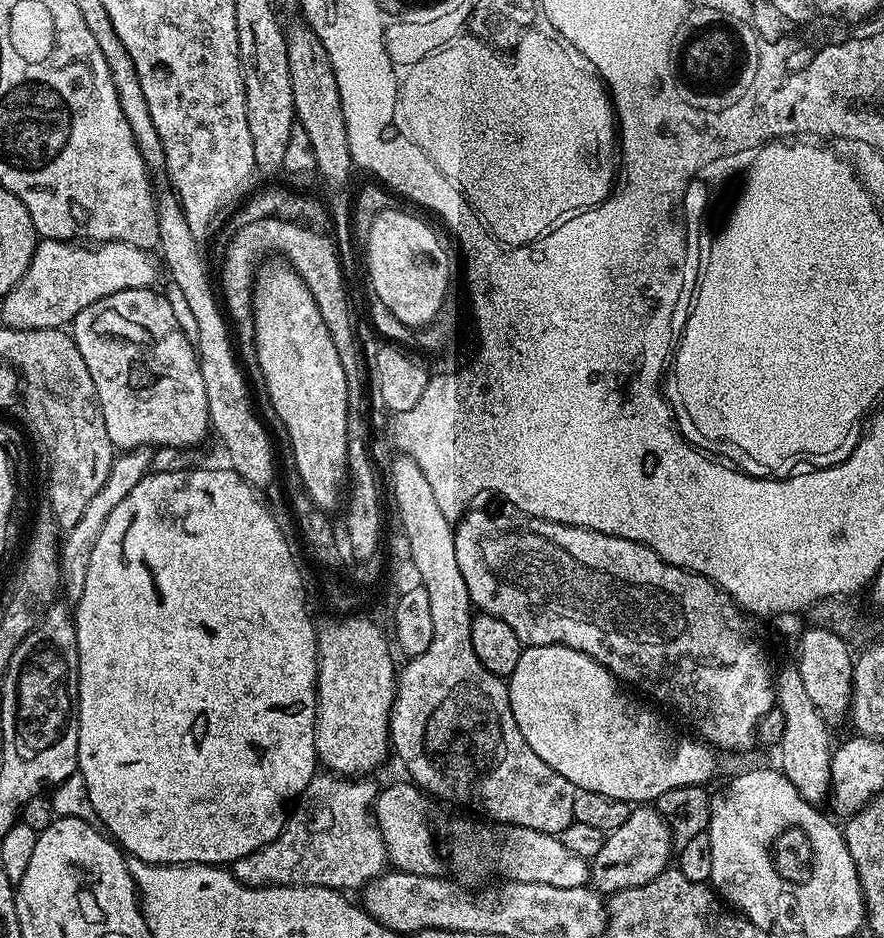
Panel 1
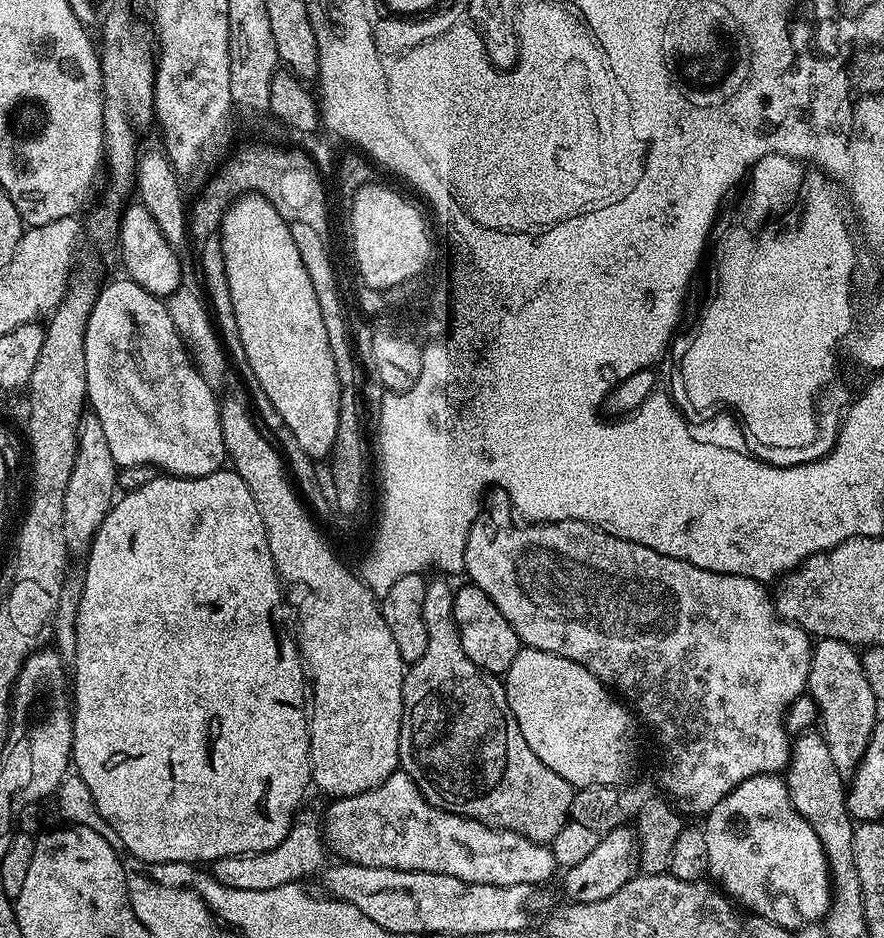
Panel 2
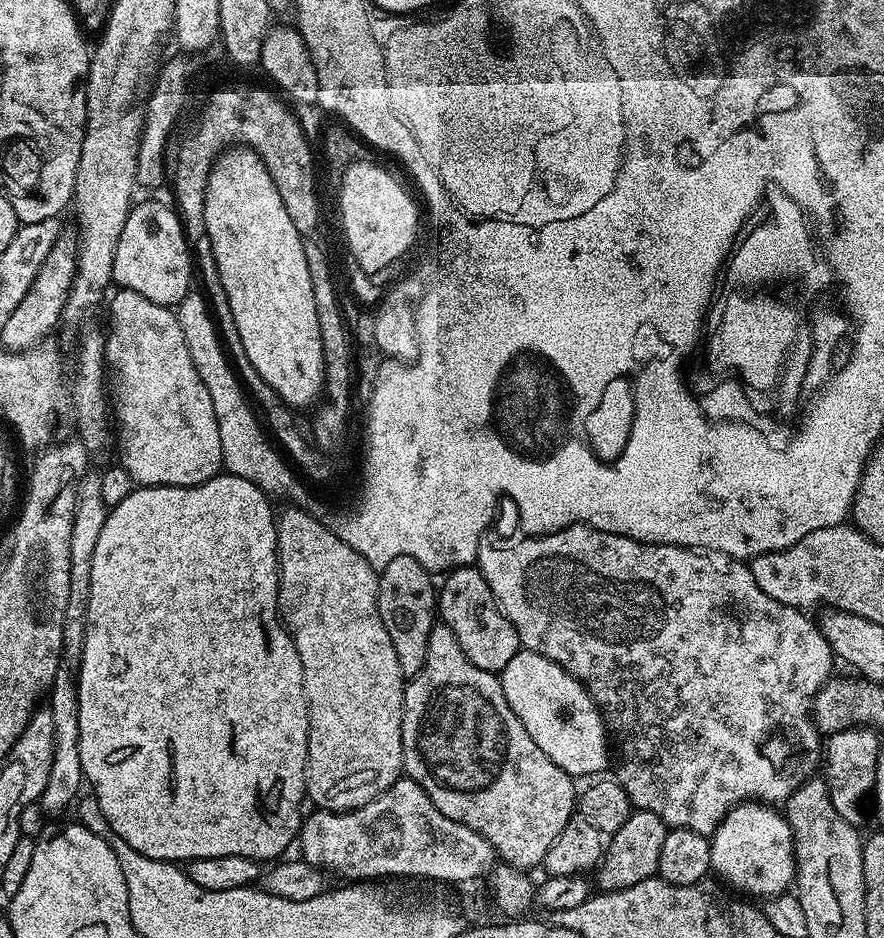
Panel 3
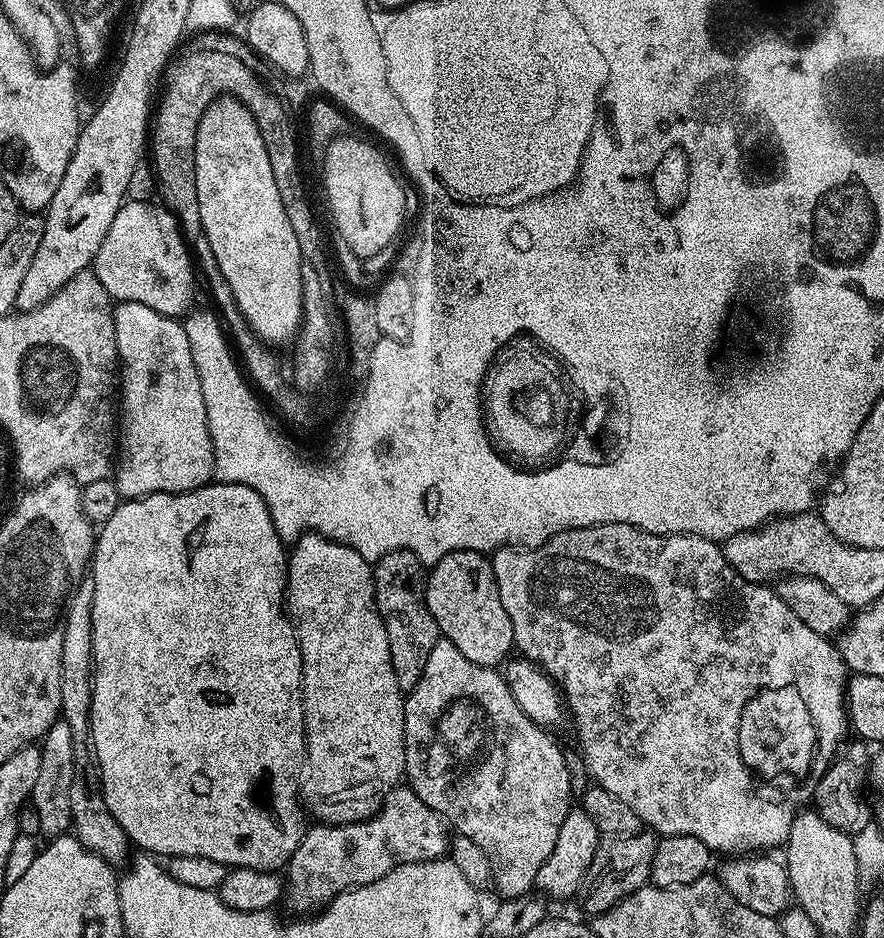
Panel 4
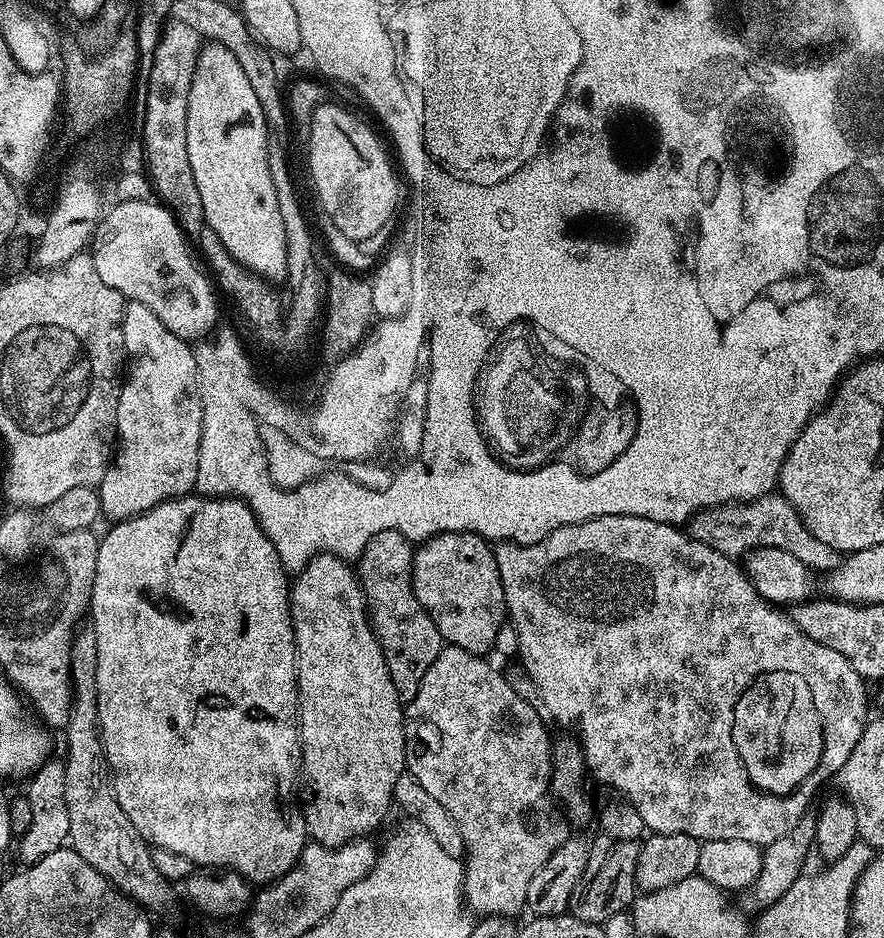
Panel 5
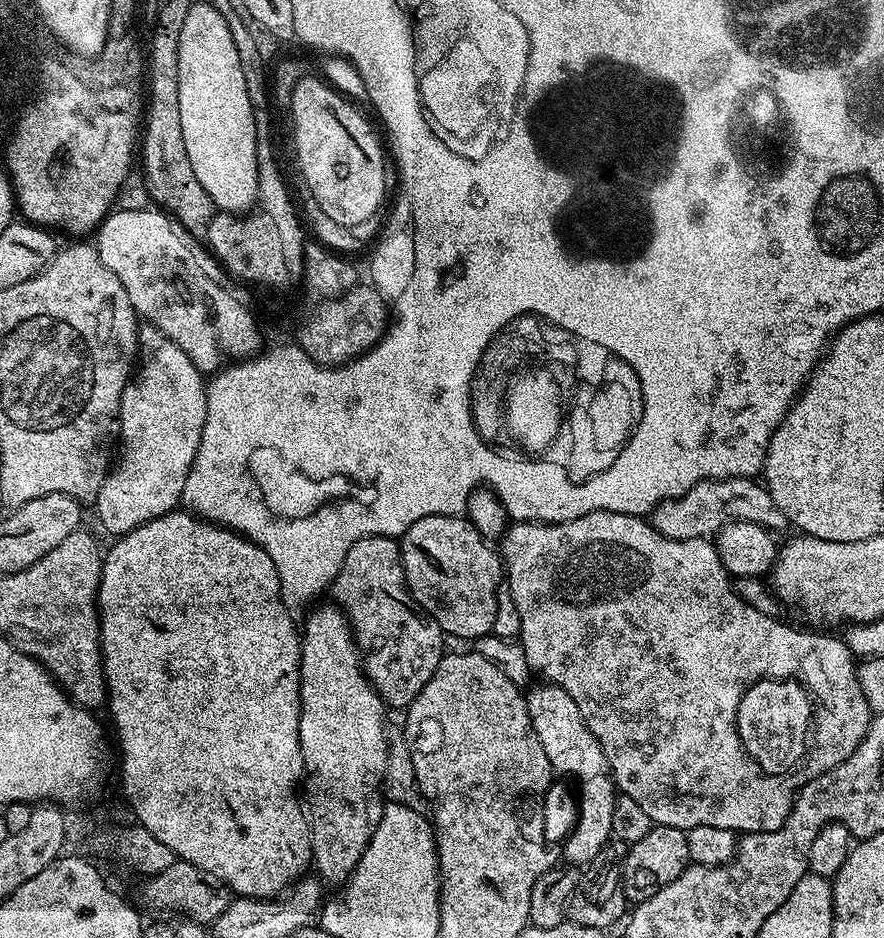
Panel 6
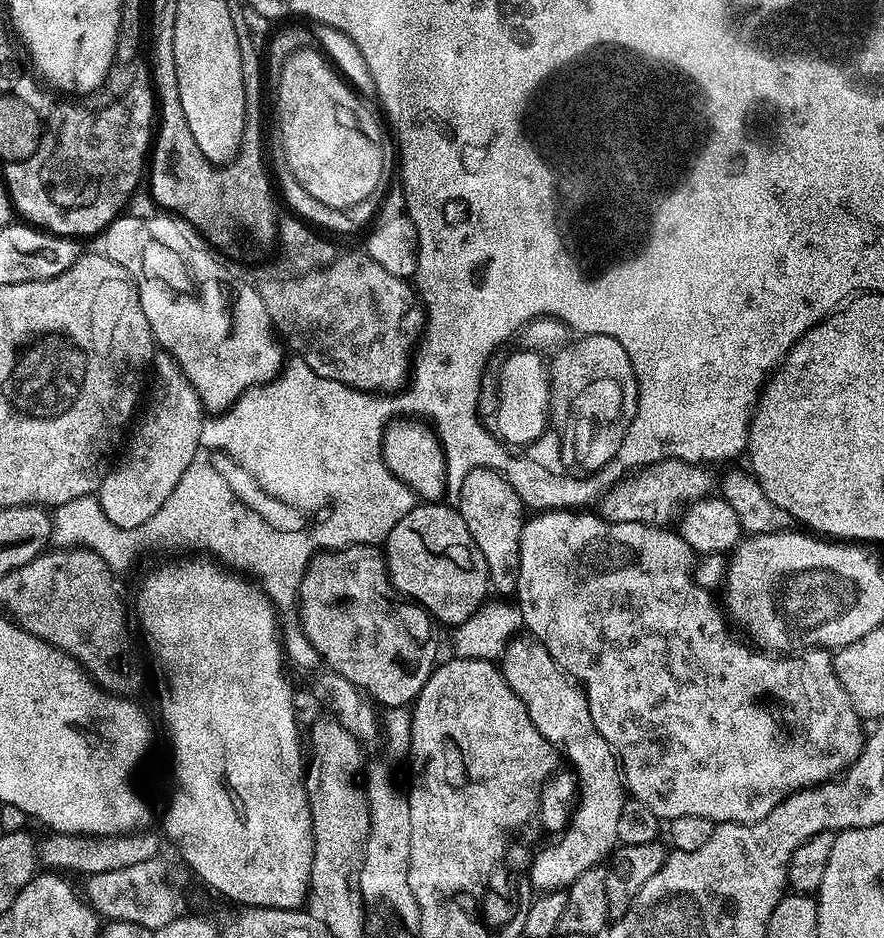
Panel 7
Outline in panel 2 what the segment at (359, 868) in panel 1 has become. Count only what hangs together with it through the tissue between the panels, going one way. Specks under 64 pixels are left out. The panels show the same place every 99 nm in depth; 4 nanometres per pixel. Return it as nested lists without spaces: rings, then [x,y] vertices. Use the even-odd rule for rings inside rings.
[[[301,811],[292,821],[292,829],[286,839],[278,842],[274,850],[230,854],[226,858],[211,861],[210,871],[219,884],[230,886],[230,890],[274,890],[278,886],[300,884],[316,871],[317,875],[326,864],[324,852],[326,853],[326,841],[321,817]]]

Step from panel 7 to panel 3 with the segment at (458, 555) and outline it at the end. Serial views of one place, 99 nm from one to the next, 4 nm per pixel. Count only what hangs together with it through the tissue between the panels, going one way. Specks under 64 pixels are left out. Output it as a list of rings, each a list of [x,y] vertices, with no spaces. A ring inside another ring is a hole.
[[[469,566],[466,568],[453,568],[443,577],[444,585],[441,583],[438,588],[438,616],[450,630],[454,630],[454,638],[458,638],[458,646],[462,646],[462,654],[487,672],[499,673],[514,658],[516,652],[521,651],[520,639],[514,630],[514,626],[500,612],[496,605],[494,594],[486,582],[486,578],[480,572],[479,567]]]

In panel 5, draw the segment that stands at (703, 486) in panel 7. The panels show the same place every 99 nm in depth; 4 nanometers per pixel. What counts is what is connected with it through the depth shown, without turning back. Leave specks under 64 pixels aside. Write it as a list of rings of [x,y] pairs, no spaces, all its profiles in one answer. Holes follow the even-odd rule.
[[[779,494],[759,496],[756,500],[725,504],[718,508],[706,508],[692,517],[690,534],[695,540],[701,540],[704,544],[719,550],[724,556],[733,558],[747,557],[750,550],[758,548],[786,550],[794,554],[798,562],[817,573],[827,573],[842,559],[841,553],[826,546],[826,542],[818,542],[818,538],[814,538],[814,534],[804,525],[792,503]]]

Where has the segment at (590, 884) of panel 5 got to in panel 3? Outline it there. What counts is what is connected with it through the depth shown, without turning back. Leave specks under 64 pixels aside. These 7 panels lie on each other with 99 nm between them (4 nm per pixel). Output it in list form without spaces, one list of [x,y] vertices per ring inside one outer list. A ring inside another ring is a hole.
[[[633,810],[630,818],[617,832],[611,833],[604,849],[603,857],[595,871],[596,884],[601,893],[626,890],[626,886],[638,886],[638,882],[653,879],[659,873],[660,855],[662,854],[662,842],[666,842],[666,834],[670,831],[668,825],[662,822],[658,814],[650,810]]]

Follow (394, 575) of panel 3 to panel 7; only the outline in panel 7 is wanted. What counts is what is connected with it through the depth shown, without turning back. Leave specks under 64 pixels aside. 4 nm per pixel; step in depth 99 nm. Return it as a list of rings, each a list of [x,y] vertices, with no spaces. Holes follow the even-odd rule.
[[[352,544],[349,548],[321,552],[309,560],[300,579],[298,618],[306,630],[306,638],[310,638],[314,650],[318,650],[321,661],[373,701],[385,704],[388,710],[411,705],[438,663],[437,625],[433,617],[415,600],[409,600],[396,591],[388,577],[388,562],[375,544]]]

